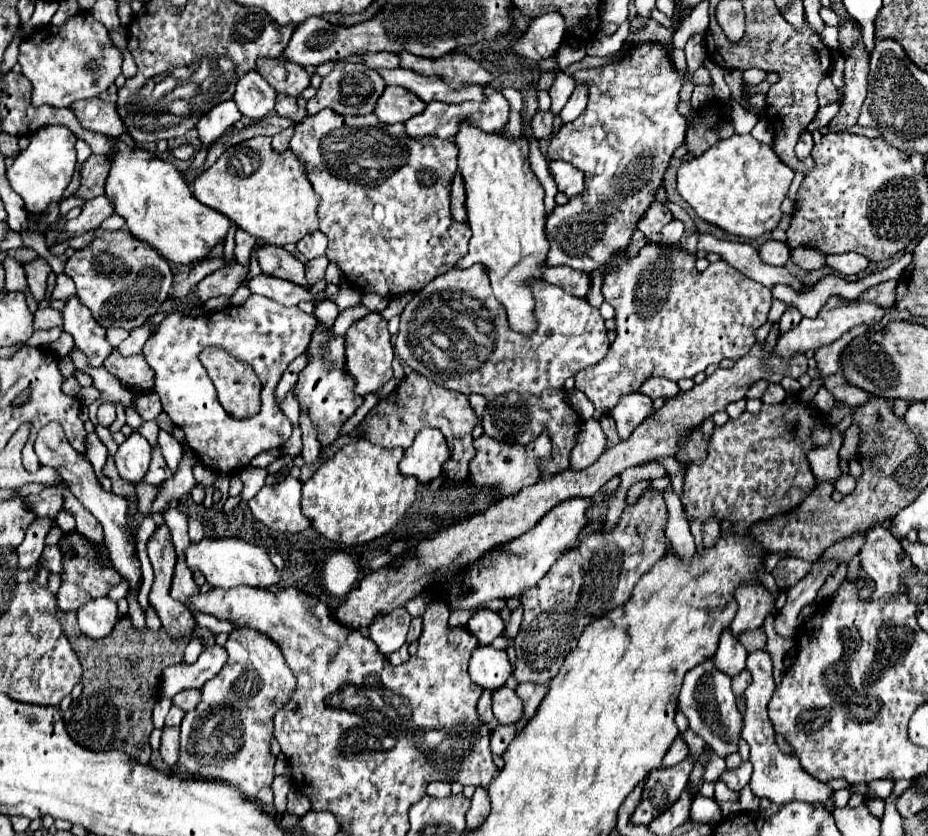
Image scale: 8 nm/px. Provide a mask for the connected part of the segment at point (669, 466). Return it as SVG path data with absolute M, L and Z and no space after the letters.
M664 457L658 459L657 461L664 465L668 474L681 473L684 476L686 466L684 464L679 463L675 458Z

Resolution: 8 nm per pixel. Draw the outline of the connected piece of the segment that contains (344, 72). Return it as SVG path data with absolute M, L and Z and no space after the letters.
M339 61L335 65L335 69L327 77L323 77L323 83L317 89L317 95L307 101L307 113L315 115L315 113L319 113L321 109L327 107L327 109L331 109L331 111L335 111L337 115L343 115L343 117L367 115L367 113L373 113L375 103L381 97L383 89L385 89L385 81L379 77L379 73L375 73L365 63L349 65L349 63Z

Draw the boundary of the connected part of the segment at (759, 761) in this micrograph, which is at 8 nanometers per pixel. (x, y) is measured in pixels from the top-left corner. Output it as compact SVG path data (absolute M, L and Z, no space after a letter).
M763 649L751 653L747 657L747 669L753 675L751 685L745 691L745 705L747 711L743 715L743 731L741 737L749 743L751 747L751 763L753 763L753 777L751 777L751 791L759 799L769 799L771 803L785 805L789 801L805 801L805 803L821 803L827 811L835 809L833 803L833 789L829 789L825 783L815 779L813 775L807 775L803 767L799 767L799 759L785 755L775 741L775 729L773 723L767 715L767 703L775 691L773 683L773 665L771 665L771 655Z

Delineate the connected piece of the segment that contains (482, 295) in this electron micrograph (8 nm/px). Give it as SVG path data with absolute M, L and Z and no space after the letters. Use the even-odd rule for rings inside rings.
M483 265L451 269L443 275L437 275L425 289L415 293L403 309L395 349L401 361L413 371L425 375L433 383L439 383L441 387L465 395L479 393L485 399L495 399L507 391L541 395L545 389L559 389L563 387L565 379L589 365L599 363L605 357L609 349L605 319L599 315L599 309L593 309L587 303L587 299L569 295L543 279L531 283L531 289L535 295L539 327L535 333L517 333L509 327L503 305L493 297ZM433 323L437 325L437 331L465 333L465 339L469 339L471 345L469 369L435 371L431 367L425 343L429 343Z

